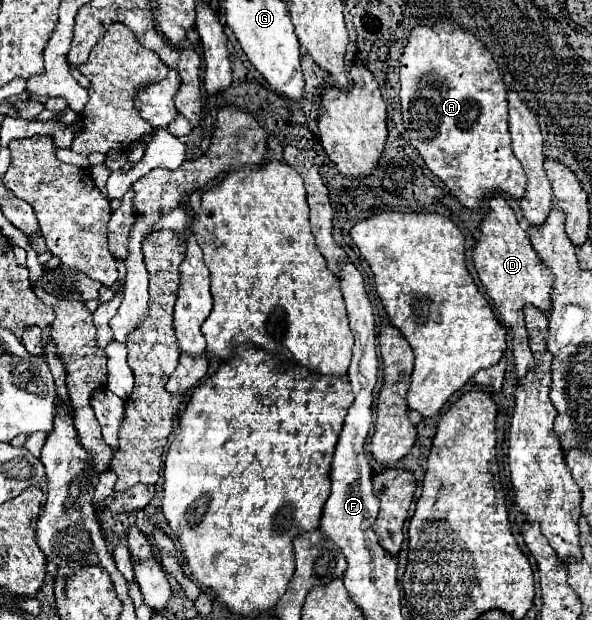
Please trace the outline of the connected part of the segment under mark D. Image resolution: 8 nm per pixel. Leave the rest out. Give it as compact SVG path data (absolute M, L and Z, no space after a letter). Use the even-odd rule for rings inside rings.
M493 195L489 199L489 211L481 221L479 233L481 235L473 245L473 263L483 287L487 289L487 295L493 299L495 309L503 319L503 325L507 325L513 333L515 373L521 379L533 363L533 353L531 353L528 333L525 329L523 307L531 303L541 311L549 311L553 275L551 275L551 269L539 259L535 249L531 247L531 241L527 233L519 227L511 205L501 195Z

